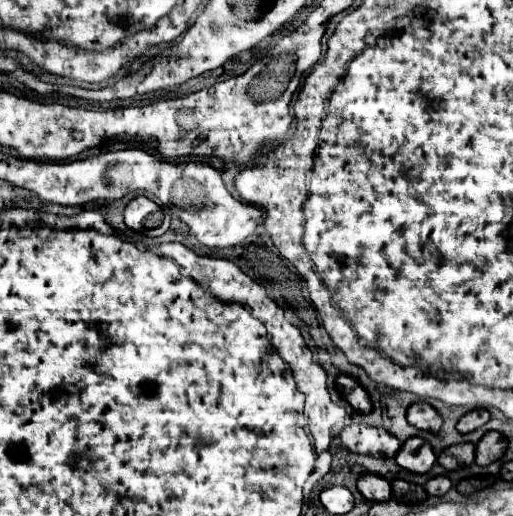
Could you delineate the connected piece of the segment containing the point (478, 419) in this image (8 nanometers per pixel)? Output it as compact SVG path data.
M474 409L474 411L466 413L466 415L458 421L456 429L458 429L462 435L466 435L466 433L476 431L476 429L482 427L484 423L488 423L488 419L490 419L490 415L488 415L486 409Z

